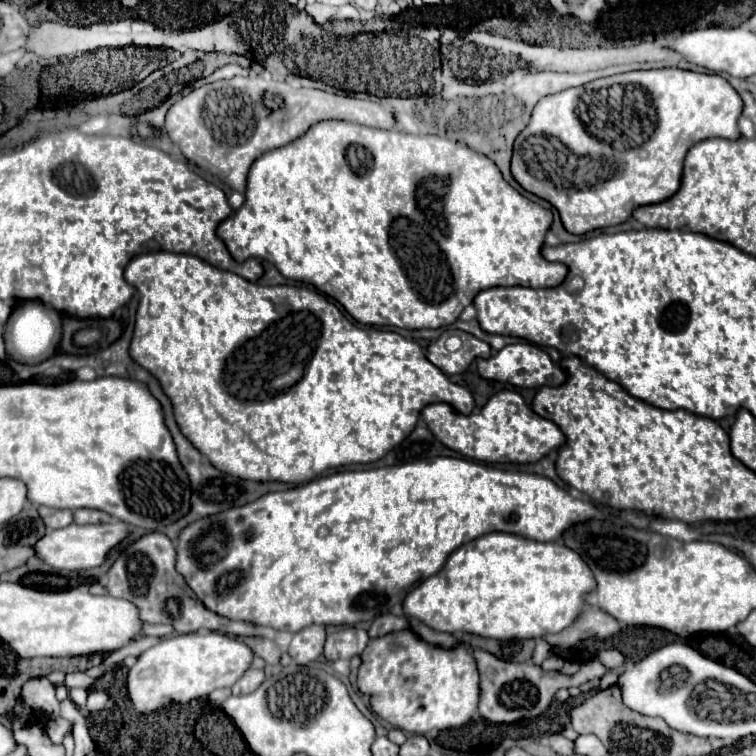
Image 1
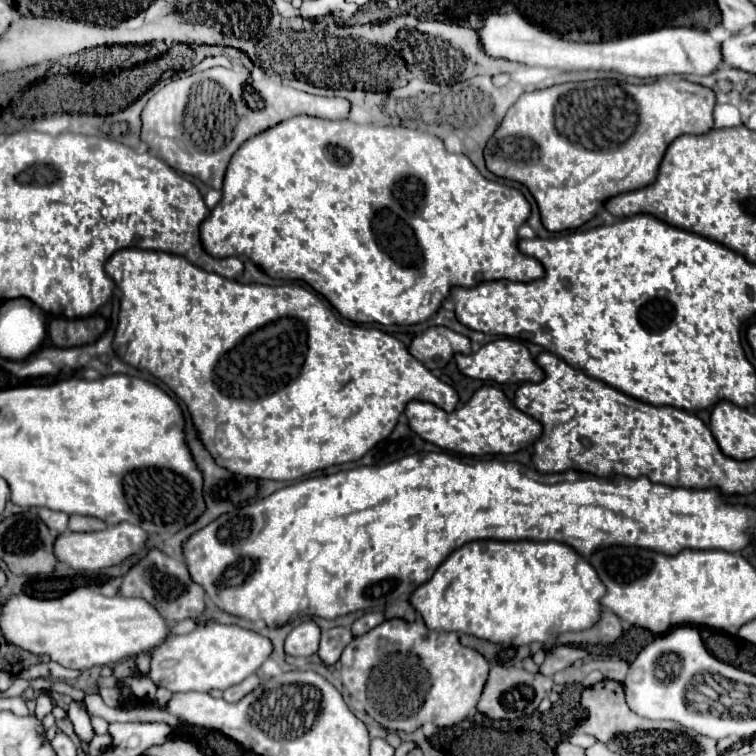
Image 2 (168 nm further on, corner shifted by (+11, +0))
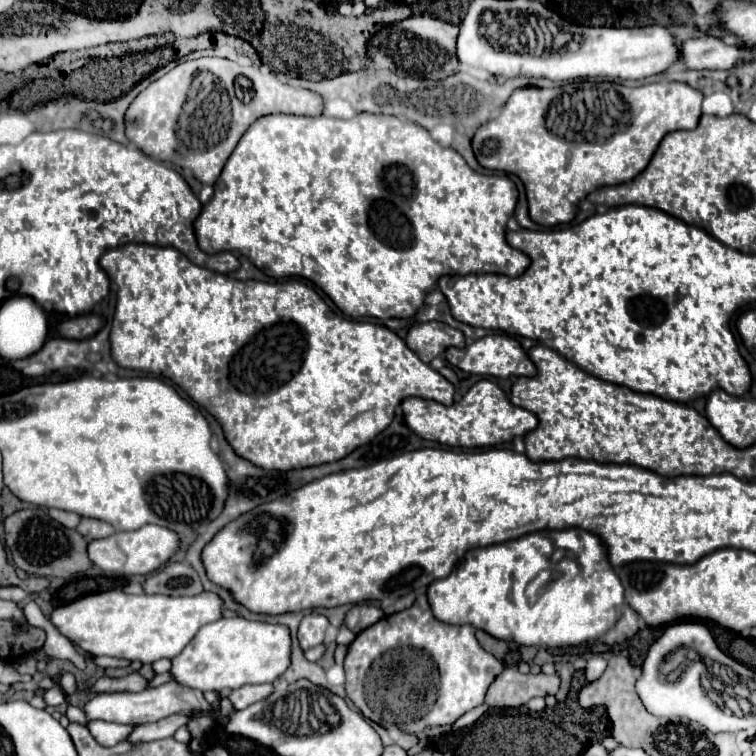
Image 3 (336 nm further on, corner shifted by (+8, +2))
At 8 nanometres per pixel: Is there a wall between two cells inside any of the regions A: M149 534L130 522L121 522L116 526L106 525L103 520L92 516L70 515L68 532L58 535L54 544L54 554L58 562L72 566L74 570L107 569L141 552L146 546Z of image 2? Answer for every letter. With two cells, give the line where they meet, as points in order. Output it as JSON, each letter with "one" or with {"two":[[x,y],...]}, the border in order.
{"A":{"two":[[107,525],[104,529],[95,531],[68,531]]}}

